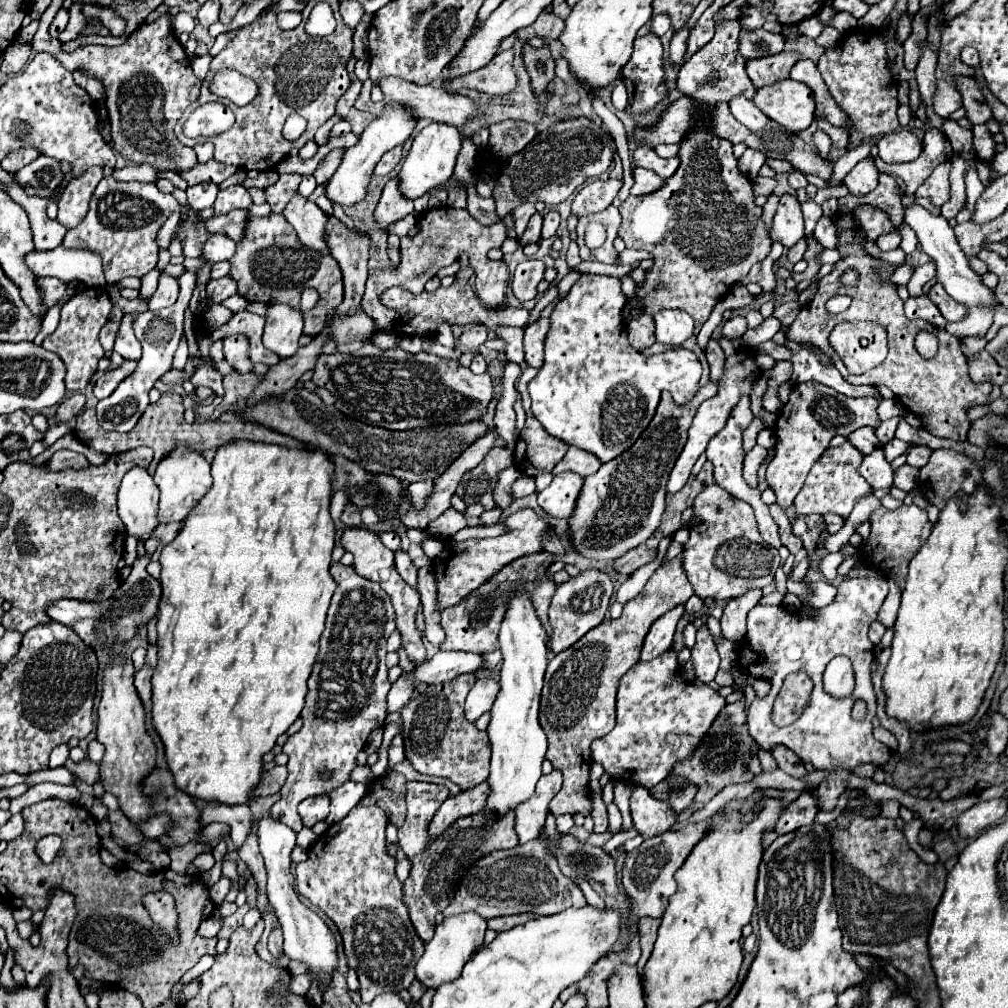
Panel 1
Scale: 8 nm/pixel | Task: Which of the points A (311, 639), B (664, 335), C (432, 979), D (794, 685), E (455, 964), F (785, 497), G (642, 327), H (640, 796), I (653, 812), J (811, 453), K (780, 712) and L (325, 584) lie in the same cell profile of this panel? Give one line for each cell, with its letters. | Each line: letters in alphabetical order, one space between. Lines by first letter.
A L
B
C E
D K
F J
G
H I

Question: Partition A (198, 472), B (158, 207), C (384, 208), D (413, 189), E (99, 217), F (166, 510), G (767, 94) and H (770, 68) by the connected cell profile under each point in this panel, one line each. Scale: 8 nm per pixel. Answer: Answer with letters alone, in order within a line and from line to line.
A F
B E
C
D
G
H

